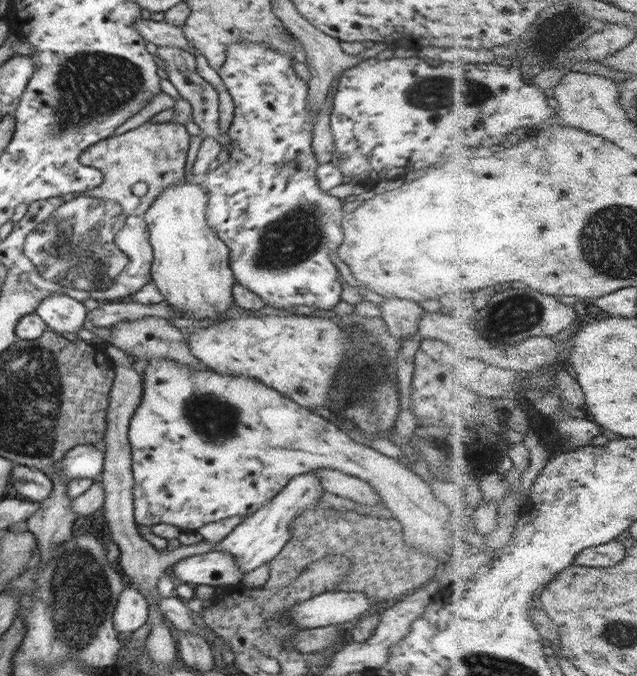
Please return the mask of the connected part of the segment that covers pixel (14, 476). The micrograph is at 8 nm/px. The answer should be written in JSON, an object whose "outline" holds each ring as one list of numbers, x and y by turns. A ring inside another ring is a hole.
{"outline":[[17,464,11,472,10,484,16,488,19,497,36,502,46,500,53,489,53,482,46,473]]}

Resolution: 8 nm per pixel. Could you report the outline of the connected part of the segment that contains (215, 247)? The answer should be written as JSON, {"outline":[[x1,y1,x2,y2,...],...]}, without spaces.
{"outline":[[198,179,168,186,146,210,144,220,153,249,151,280,164,296,164,302,173,307,176,317,202,320,218,318,234,305,233,286,237,280,230,268,228,246,208,228,208,194]]}

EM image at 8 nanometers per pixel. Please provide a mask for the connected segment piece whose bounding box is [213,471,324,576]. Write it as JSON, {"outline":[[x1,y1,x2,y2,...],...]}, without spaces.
{"outline":[[313,471,292,477,275,497,266,502,255,513,246,516,242,523,238,524,232,532,217,543,213,551,231,554,237,560,241,576,269,563,291,539,293,520,304,510,318,503,323,491,320,479]]}

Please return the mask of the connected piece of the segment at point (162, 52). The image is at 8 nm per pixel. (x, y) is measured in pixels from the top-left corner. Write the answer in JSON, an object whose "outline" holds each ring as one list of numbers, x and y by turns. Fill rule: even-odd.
{"outline":[[153,47,155,53,165,62,163,75,170,79,170,82,177,88,180,96,187,100,192,107,193,121,198,125,205,140,216,140,222,147,231,150,233,140,227,132,222,132,218,125,218,93,210,83,200,77,196,72,194,55,184,49,176,47]]}

